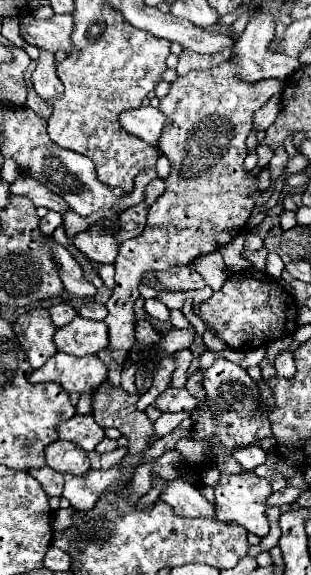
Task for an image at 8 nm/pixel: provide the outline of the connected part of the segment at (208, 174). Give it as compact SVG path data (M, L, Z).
M232 61L222 63L220 67L208 71L192 71L188 75L180 75L170 93L160 101L160 111L172 119L172 125L164 129L160 137L160 151L170 159L172 171L164 179L166 191L156 199L156 203L148 209L148 221L144 231L128 239L120 245L120 253L114 261L116 267L116 287L106 303L108 314L104 319L109 329L108 351L110 357L122 365L128 357L128 351L136 343L134 339L134 301L140 297L138 285L148 269L168 269L176 263L192 263L196 257L212 253L222 245L230 243L246 225L254 201L252 193L258 193L256 175L244 169L244 159L248 155L246 137L252 129L252 115L260 109L272 95L282 91L282 81L278 79L262 79L258 83L244 83L236 77L236 65Z

